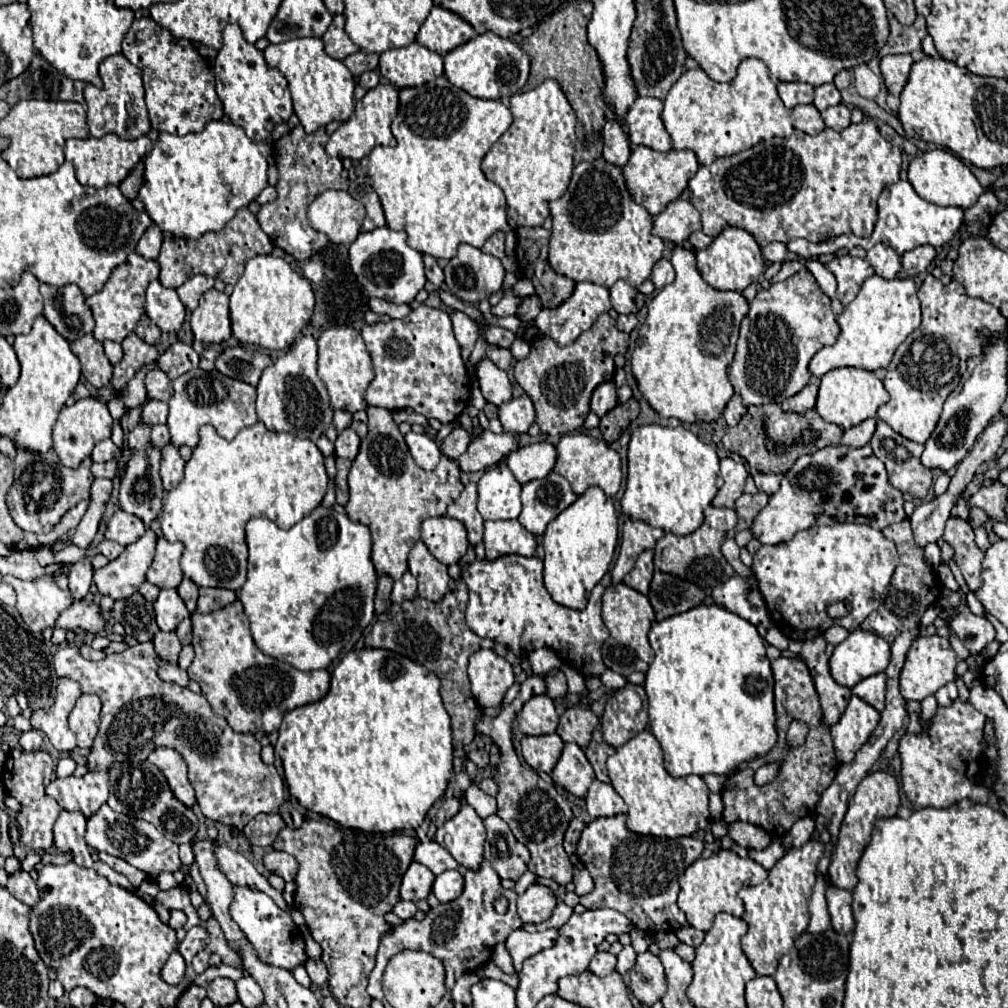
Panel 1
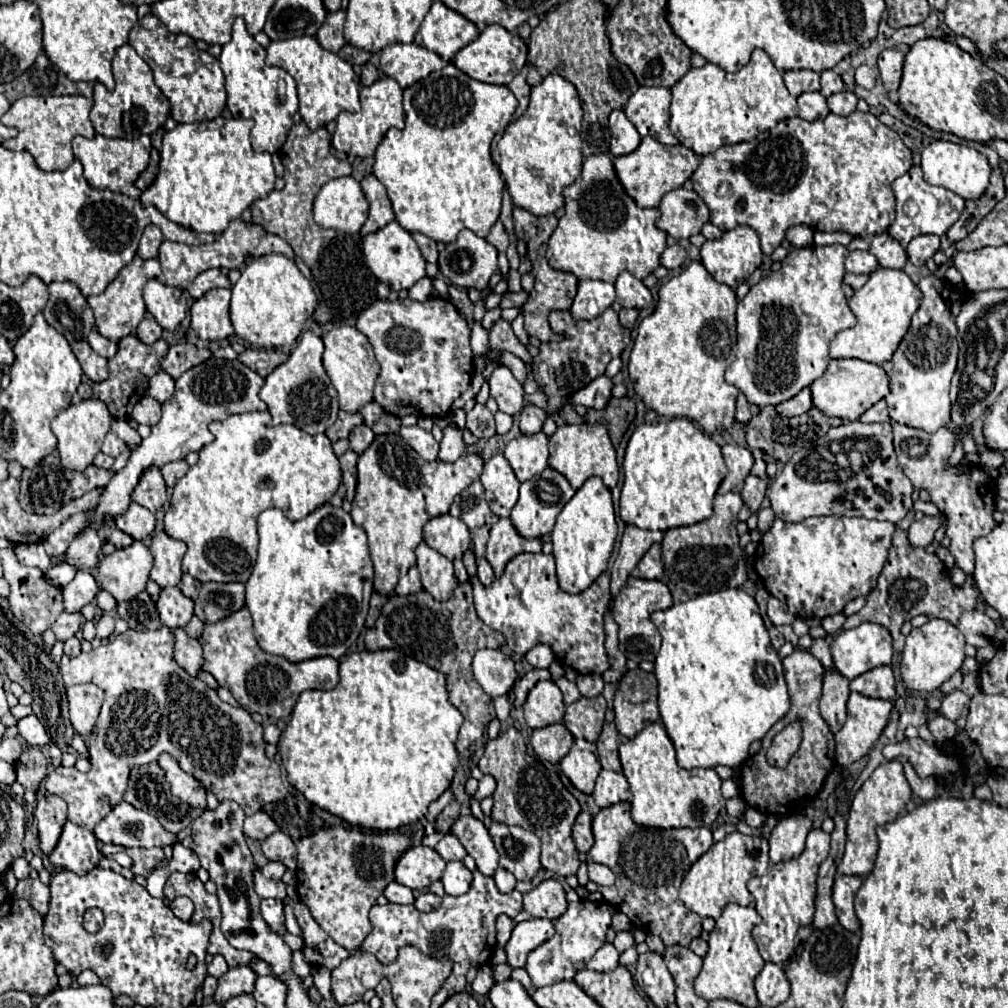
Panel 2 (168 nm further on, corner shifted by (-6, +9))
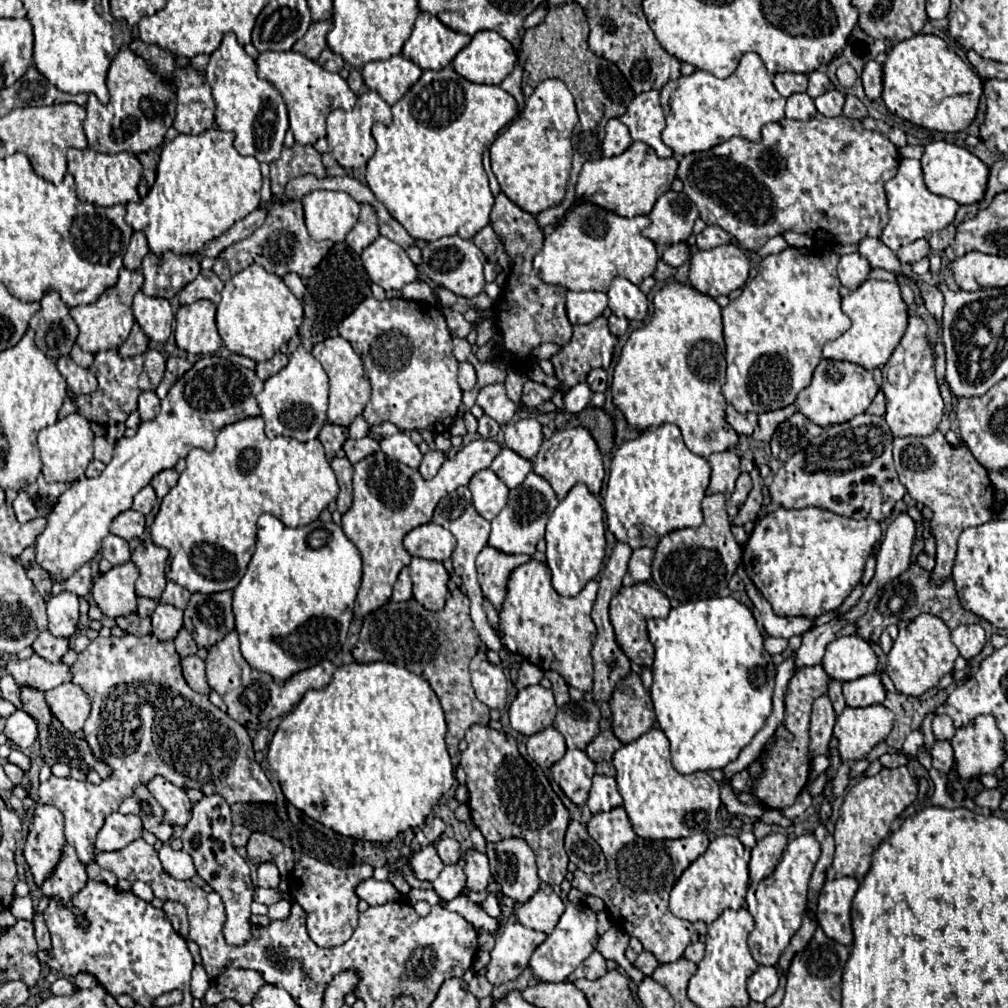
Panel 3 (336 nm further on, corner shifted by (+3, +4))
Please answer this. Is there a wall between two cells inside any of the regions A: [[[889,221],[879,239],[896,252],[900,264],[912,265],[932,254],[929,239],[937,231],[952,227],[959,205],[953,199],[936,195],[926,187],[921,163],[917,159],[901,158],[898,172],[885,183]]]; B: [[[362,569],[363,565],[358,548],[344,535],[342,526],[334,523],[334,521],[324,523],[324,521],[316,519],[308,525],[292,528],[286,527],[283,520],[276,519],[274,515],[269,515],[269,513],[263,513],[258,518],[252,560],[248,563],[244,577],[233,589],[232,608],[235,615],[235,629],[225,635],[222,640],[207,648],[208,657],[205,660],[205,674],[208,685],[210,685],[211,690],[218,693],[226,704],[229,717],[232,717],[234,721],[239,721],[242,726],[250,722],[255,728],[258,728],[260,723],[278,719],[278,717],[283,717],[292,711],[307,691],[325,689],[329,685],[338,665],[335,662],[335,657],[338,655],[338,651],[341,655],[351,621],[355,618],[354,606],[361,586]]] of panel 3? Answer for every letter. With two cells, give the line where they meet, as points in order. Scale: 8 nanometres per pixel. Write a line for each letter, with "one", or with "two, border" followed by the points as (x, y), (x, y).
A: two, border (928, 240), (918, 238), (904, 244), (896, 252)
B: two, border (235, 628), (243, 658), (280, 683), (324, 658), (334, 661)

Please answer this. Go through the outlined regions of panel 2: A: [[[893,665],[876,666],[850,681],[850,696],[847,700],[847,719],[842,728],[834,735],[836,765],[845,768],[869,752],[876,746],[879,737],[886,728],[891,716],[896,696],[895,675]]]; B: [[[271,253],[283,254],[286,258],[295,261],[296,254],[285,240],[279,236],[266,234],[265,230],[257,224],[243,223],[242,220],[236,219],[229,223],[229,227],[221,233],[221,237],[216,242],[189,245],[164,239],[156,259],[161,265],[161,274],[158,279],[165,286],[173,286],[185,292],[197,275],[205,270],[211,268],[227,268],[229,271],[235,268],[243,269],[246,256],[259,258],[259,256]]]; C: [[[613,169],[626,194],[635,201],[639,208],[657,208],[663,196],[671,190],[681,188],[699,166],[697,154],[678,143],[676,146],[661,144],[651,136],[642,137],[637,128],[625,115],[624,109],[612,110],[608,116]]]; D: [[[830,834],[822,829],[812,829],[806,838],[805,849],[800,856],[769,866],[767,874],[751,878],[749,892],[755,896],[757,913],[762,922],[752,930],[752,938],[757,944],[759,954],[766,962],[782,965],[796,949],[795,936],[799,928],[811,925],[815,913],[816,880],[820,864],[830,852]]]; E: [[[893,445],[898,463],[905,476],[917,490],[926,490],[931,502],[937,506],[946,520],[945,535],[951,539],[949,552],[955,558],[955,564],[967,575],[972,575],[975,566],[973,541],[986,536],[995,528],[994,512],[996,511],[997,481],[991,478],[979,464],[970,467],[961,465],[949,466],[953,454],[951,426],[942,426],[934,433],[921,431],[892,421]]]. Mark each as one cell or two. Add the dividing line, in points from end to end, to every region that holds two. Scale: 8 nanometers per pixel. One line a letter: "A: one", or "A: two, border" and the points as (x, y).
A: two, border (850, 691), (858, 691), (870, 697), (890, 699), (892, 701)
B: one
C: two, border (642, 137), (638, 145), (630, 152), (612, 157)
D: one
E: one

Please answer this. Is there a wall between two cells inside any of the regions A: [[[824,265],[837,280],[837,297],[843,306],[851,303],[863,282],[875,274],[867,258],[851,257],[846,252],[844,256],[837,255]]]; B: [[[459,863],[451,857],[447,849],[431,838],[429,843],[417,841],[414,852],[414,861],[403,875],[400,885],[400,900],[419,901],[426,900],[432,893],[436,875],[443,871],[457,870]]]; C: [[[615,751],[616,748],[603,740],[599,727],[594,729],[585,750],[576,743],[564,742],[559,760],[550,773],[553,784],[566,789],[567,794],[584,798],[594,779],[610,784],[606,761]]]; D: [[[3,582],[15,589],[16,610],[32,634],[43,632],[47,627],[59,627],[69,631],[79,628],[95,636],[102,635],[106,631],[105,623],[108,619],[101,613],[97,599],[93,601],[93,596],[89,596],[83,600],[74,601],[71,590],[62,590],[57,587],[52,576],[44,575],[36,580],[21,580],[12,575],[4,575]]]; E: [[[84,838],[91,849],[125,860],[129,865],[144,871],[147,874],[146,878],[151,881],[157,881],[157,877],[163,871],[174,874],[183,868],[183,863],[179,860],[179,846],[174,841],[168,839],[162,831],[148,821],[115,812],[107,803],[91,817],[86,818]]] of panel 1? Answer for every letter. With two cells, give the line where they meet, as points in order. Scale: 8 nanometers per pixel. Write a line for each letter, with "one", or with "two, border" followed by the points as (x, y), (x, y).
A: one
B: two, border (414, 861), (424, 864), (435, 876)
C: two, border (584, 750), (583, 752), (596, 777)
D: two, border (76, 602), (73, 602), (59, 615), (54, 626)
E: one

